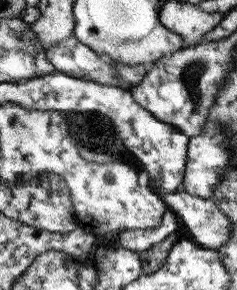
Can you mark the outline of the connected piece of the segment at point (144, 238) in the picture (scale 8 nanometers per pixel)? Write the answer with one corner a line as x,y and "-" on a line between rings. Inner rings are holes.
167,210
161,224
157,227
121,231
118,234
117,242
120,246
141,254
181,228
182,225
178,221
179,218
172,211

